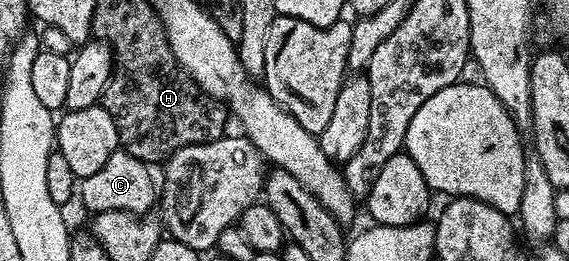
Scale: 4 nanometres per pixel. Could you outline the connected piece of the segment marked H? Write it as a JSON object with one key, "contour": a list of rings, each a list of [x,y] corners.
{"contour":[[[114,68],[109,75],[109,83],[105,85],[105,92],[99,101],[101,107],[107,110],[107,114],[111,114],[111,118],[117,127],[117,143],[127,154],[131,154],[135,158],[141,159],[143,156],[158,156],[161,162],[169,159],[170,155],[179,150],[183,146],[195,146],[196,144],[206,144],[212,140],[218,140],[219,137],[226,135],[225,116],[227,120],[227,108],[220,100],[214,100],[212,96],[208,96],[201,87],[195,83],[182,68],[173,68],[173,72],[118,72]]]}

